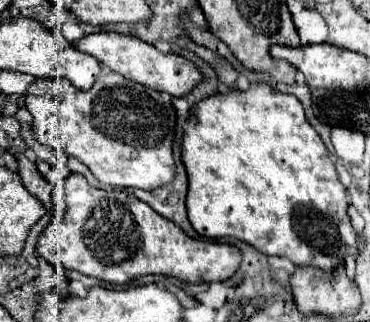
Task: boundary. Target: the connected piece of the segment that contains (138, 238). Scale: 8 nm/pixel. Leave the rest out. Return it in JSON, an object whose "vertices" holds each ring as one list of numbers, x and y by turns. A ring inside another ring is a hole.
{"vertices":[[69,175,63,183,63,203,67,207,65,215,59,221,45,227,41,237,37,239,37,251,57,269,75,269,83,275,113,283,113,285,127,285,143,275,169,275,177,277,185,283,221,283,231,279,239,265,241,265,241,251,235,245,217,243,217,241,199,241,185,235,183,229,175,227,169,219,163,219,157,211,151,211,147,203,139,201,125,191,103,191,95,189,87,183,83,175]]}

